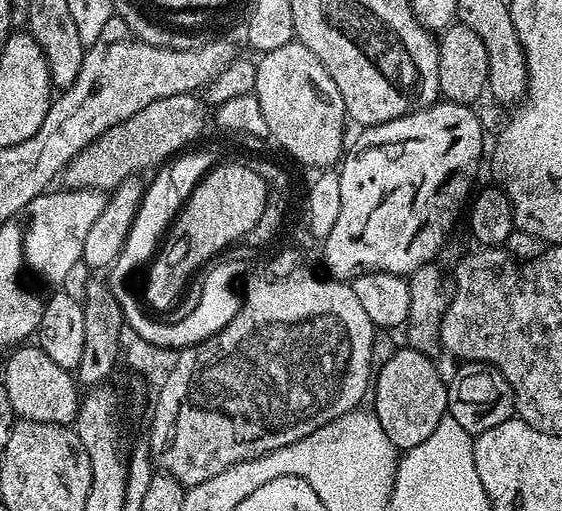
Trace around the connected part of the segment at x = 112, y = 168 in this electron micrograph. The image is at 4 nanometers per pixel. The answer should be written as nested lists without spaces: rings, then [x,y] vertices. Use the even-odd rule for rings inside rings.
[[[193,92],[151,100],[147,108],[115,124],[115,128],[107,128],[103,136],[75,155],[61,171],[60,185],[66,190],[112,192],[123,180],[144,175],[144,170],[152,171],[180,155],[190,145],[188,142],[195,141],[204,132],[205,110],[206,103]]]

